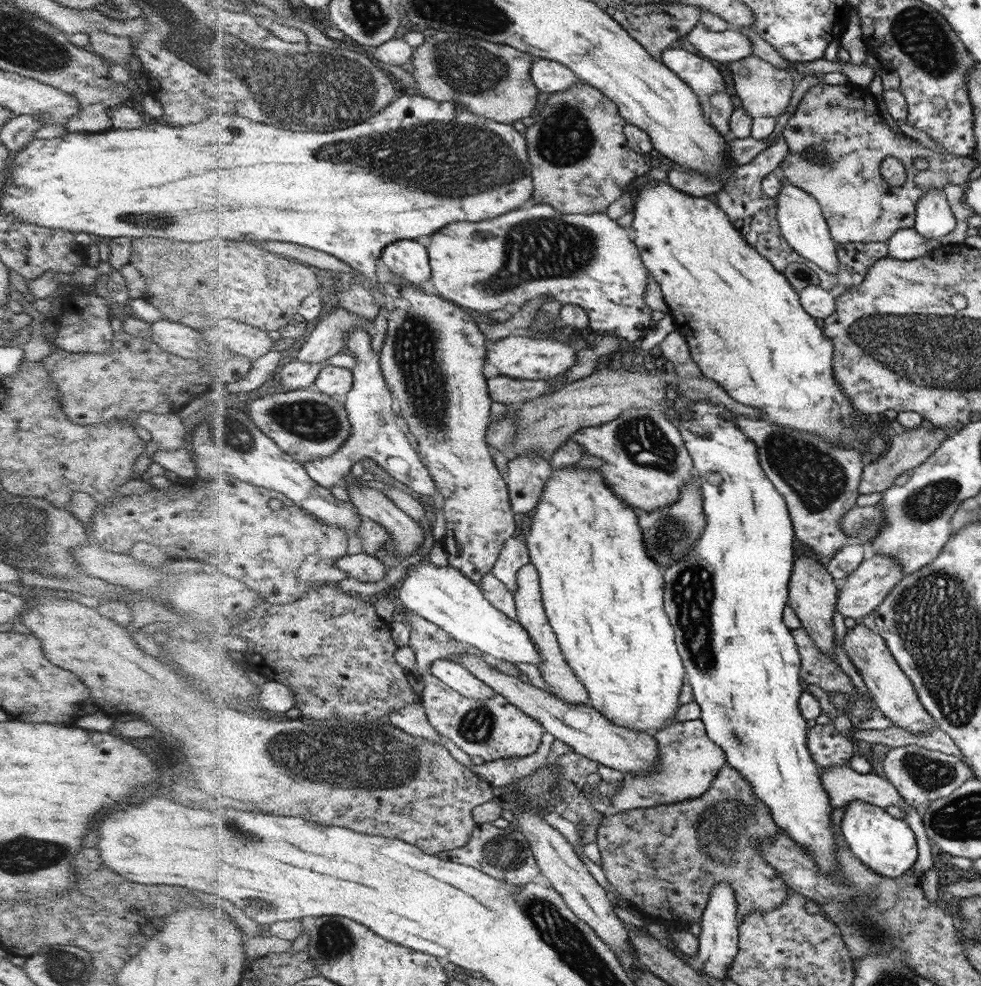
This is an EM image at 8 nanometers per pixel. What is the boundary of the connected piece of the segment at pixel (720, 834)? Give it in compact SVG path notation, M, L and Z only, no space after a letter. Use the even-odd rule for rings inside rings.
M726 764L717 772L716 779L704 795L671 805L634 809L603 817L597 828L596 842L603 862L602 870L623 898L628 899L650 921L687 928L689 923L701 922L714 886L718 883L728 883L737 893L741 920L754 911L772 911L780 907L788 899L788 885L778 870L765 864L761 842L771 841L782 833L780 825L773 820L772 809L756 795L752 785L736 768Z

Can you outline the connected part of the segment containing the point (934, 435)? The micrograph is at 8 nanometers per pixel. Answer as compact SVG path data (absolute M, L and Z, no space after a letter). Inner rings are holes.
M921 425L908 429L907 433L893 434L890 437L890 448L886 456L876 460L876 462L867 463L865 474L862 475L861 487L858 489L859 495L872 494L872 492L884 492L892 487L894 479L907 470L920 466L928 457L940 446L941 442L948 436L956 432L955 428L945 430L945 428L933 428L926 430Z

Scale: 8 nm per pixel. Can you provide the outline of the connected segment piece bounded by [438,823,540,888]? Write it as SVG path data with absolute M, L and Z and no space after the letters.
M477 823L470 837L471 839L464 847L444 851L438 855L446 860L480 869L490 877L515 884L518 888L526 888L533 878L540 874L527 838L516 827L498 829L492 823Z

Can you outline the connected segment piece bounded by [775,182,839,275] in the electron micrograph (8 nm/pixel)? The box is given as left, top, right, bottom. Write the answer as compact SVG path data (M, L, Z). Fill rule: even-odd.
M784 182L775 198L776 220L778 221L782 236L789 246L809 261L814 261L822 270L837 274L839 266L837 242L830 234L829 223L821 211L821 205L815 197L810 196L804 189L797 188L789 182Z

